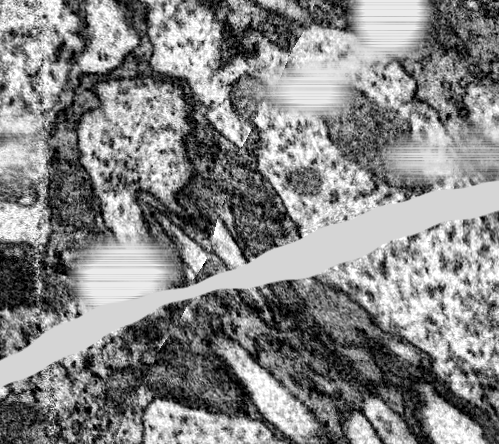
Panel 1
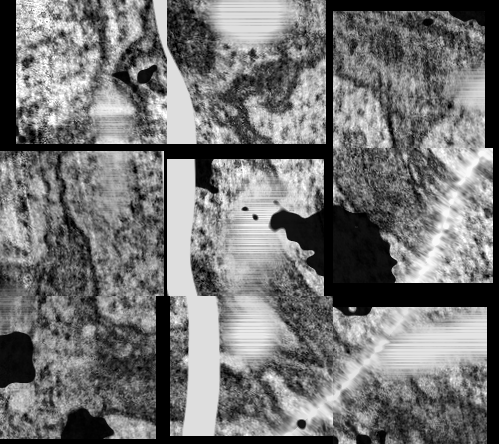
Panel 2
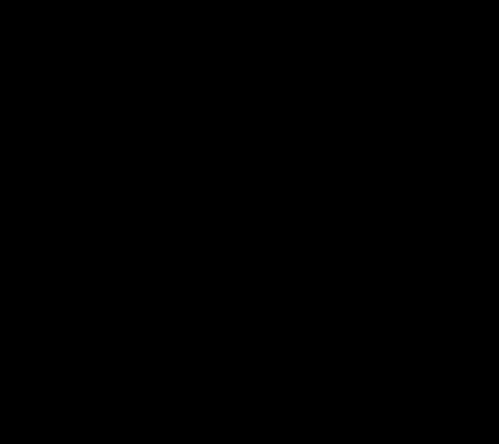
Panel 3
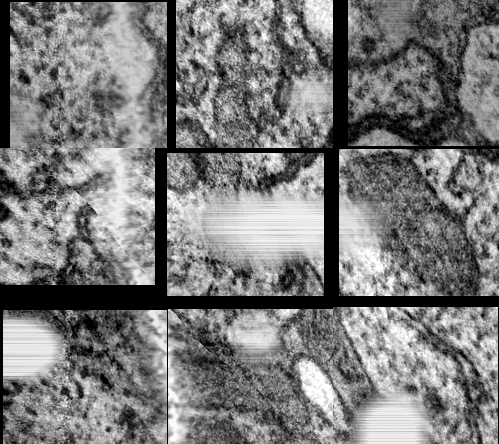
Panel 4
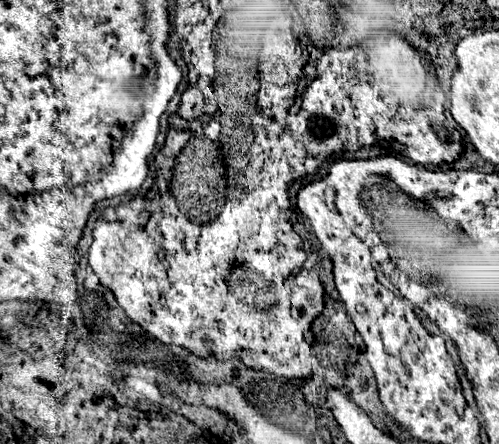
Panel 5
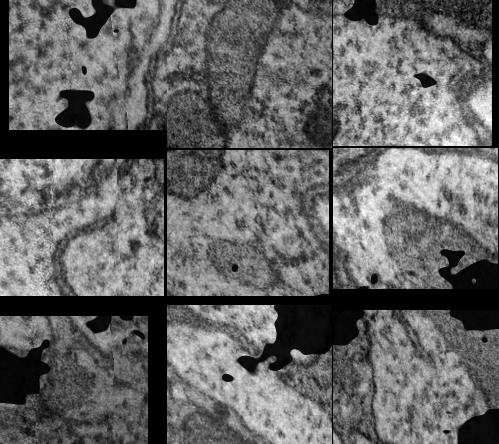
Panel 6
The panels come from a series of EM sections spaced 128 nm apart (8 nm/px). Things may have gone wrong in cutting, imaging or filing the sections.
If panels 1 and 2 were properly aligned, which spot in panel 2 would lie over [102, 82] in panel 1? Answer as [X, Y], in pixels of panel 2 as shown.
[108, 87]

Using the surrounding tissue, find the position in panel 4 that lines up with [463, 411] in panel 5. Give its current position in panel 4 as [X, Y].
[449, 416]

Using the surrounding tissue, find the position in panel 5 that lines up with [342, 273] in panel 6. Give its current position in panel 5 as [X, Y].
[344, 276]

